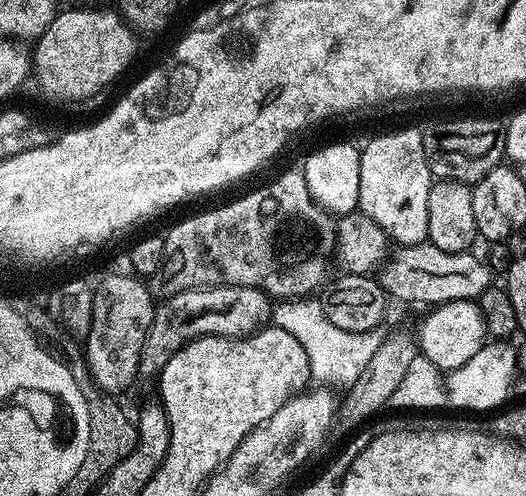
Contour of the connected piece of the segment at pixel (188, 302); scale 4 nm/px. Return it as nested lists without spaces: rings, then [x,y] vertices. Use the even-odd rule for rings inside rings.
[[[205,286],[178,292],[156,307],[140,357],[140,374],[155,375],[163,370],[168,357],[195,338],[243,338],[261,329],[260,321],[269,314],[269,295],[256,286]]]

